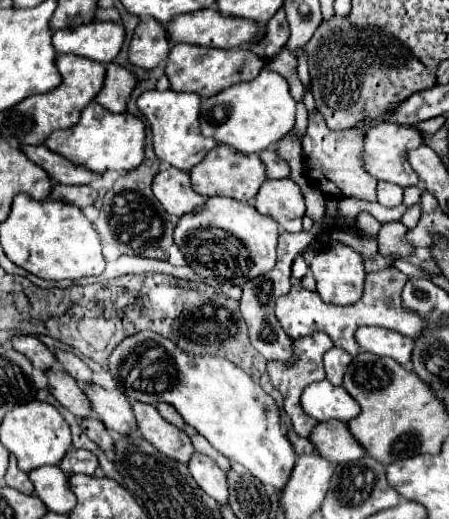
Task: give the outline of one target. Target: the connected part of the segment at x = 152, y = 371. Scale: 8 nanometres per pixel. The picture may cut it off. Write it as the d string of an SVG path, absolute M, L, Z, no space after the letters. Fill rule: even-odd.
M139 331L131 337L125 337L113 349L107 367L117 381L117 389L121 389L127 397L151 405L159 401L173 405L179 411L179 415L191 427L195 427L219 453L249 469L249 473L253 473L253 477L257 477L261 483L273 485L277 491L281 491L281 487L289 479L289 473L295 465L295 451L281 429L279 407L257 383L253 383L249 375L245 375L229 359L217 355L193 355L179 349L171 339L165 339L155 331Z

